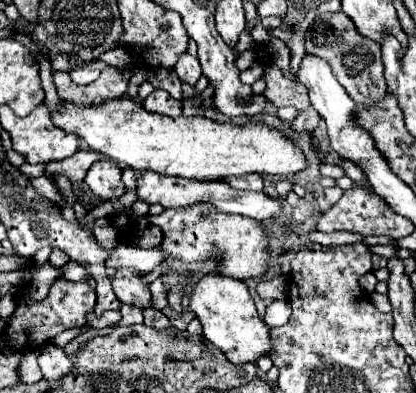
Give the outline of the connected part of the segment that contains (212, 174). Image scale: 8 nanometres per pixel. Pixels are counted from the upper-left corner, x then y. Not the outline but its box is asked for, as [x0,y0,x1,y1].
[53,98,307,182]

